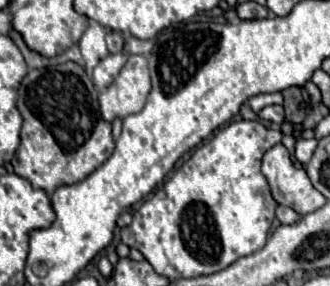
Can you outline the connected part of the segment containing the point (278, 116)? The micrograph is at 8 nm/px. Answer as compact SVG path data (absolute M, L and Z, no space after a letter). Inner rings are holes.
M267 106L267 108L263 108L259 112L259 116L265 118L265 120L271 120L275 124L281 124L281 120L283 120L283 106Z

